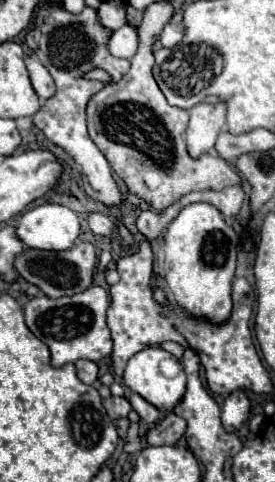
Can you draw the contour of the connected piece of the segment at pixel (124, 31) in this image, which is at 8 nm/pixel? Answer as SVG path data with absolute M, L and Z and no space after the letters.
M124 25L118 31L114 31L110 39L110 53L114 57L134 57L136 49L138 49L138 35L134 27Z

